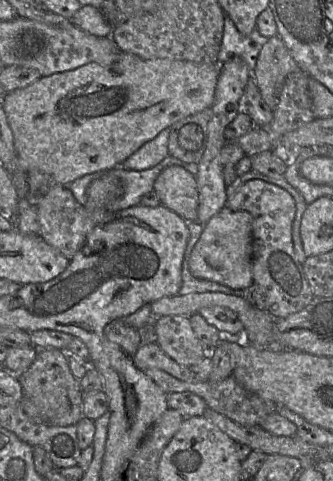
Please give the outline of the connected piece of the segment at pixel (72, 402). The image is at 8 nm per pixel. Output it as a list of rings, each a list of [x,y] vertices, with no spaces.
[[[41,349],[33,363],[16,376],[23,392],[21,407],[31,421],[48,426],[69,426],[76,425],[84,417],[79,380],[70,370],[66,351]]]

